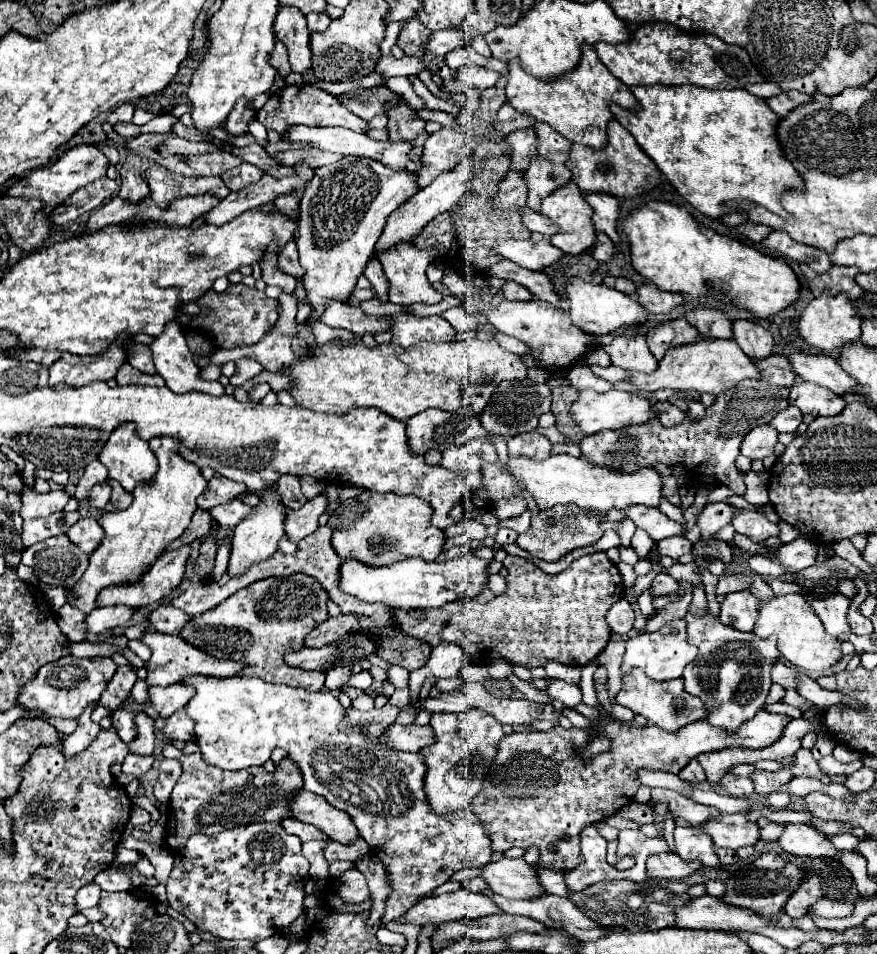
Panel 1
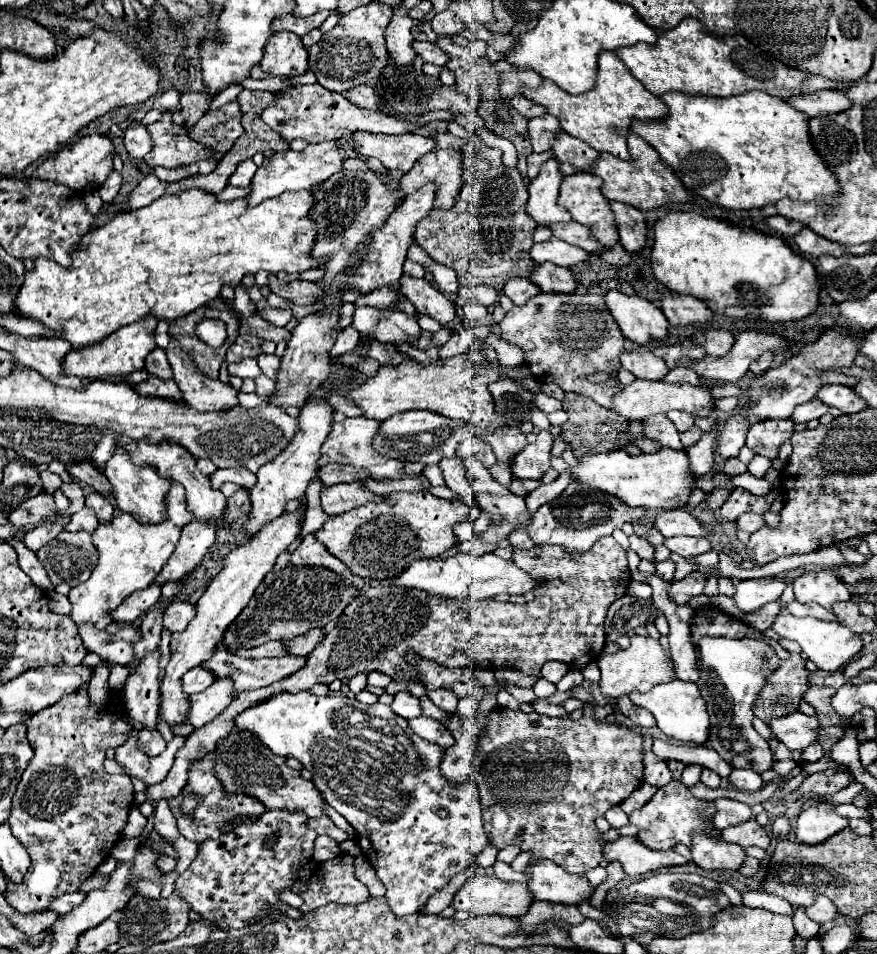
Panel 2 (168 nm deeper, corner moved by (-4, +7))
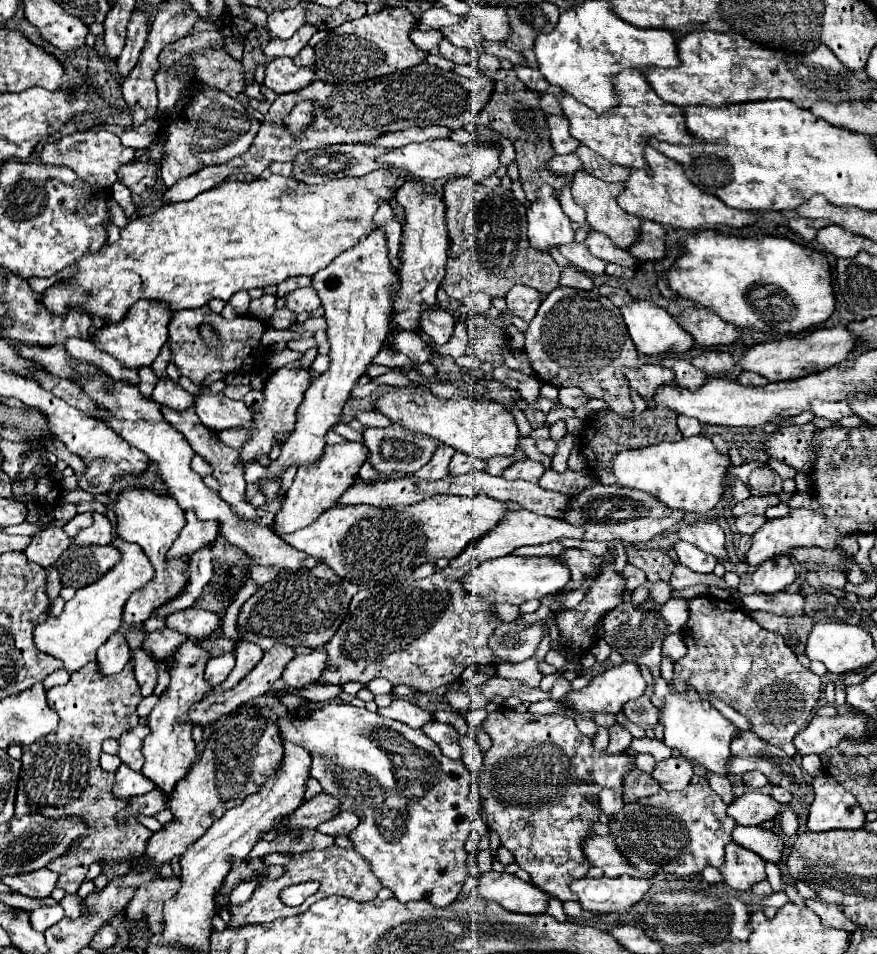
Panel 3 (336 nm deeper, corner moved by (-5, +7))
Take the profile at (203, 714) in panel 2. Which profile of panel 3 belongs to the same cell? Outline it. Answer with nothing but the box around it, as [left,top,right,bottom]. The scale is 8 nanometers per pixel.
[208,640,264,696]

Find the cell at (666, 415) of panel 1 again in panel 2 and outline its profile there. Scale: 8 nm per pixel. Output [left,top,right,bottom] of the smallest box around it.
[667,410,695,432]

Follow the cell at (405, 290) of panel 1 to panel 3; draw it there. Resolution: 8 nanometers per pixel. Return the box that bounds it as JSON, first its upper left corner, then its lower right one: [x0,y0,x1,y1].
[420,306,454,346]

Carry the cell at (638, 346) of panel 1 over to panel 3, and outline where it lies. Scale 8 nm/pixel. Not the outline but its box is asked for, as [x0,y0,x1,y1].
[624,364,674,400]

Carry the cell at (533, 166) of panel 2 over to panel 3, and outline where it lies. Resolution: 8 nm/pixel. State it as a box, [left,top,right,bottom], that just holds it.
[548,154,582,174]

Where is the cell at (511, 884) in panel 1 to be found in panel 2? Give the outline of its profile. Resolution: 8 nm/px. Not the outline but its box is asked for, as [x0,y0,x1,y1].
[525,860,595,906]

